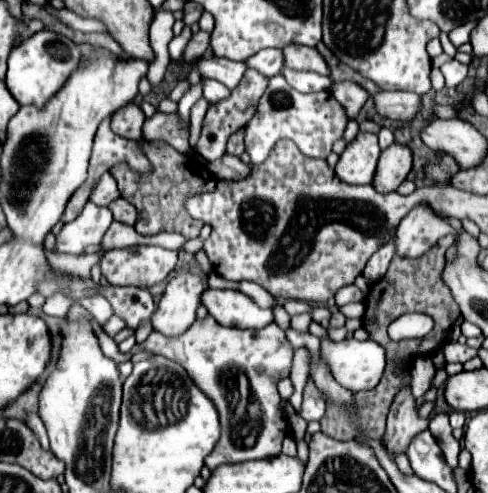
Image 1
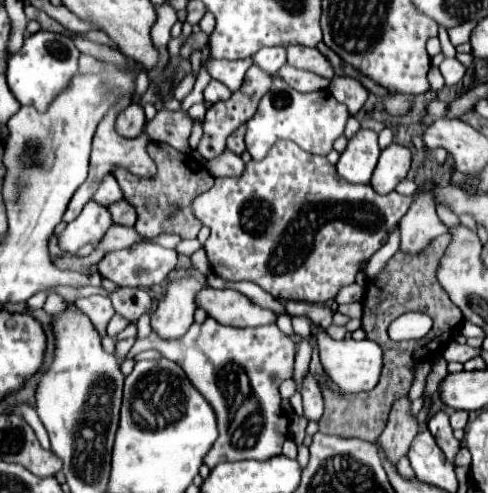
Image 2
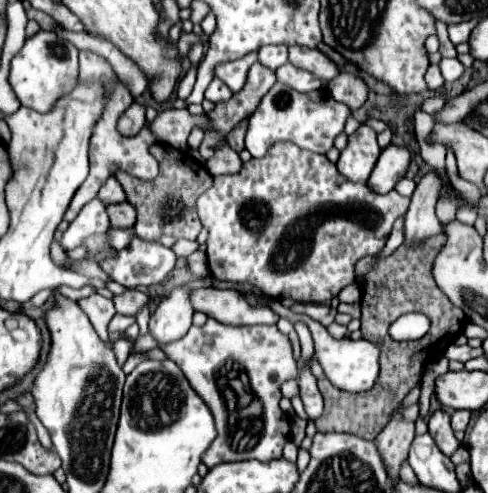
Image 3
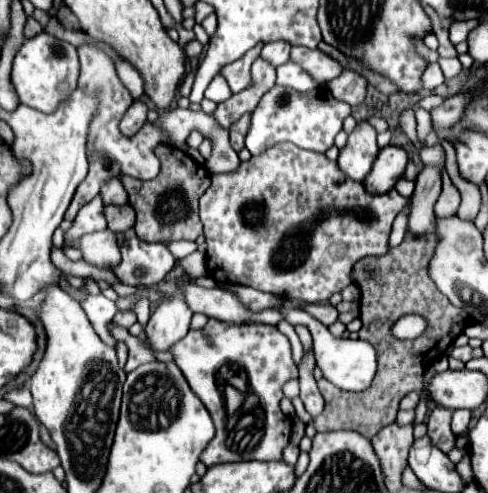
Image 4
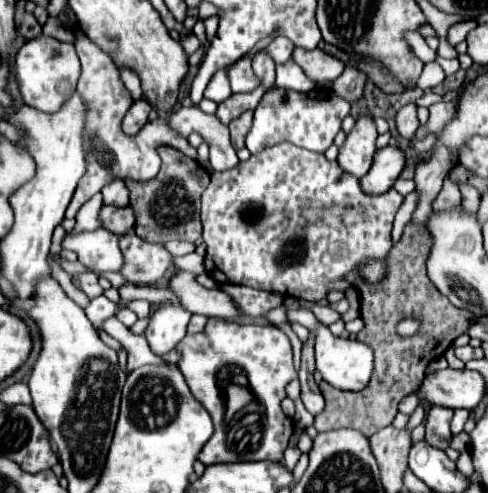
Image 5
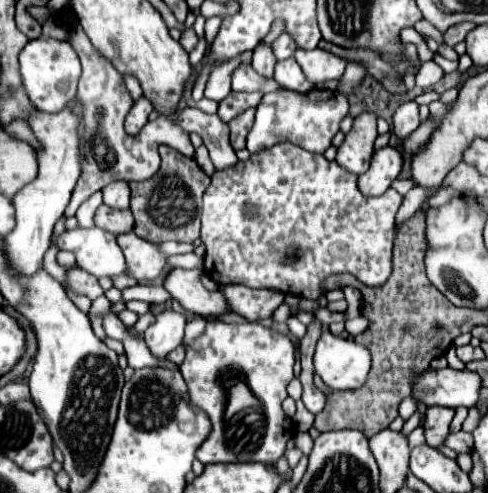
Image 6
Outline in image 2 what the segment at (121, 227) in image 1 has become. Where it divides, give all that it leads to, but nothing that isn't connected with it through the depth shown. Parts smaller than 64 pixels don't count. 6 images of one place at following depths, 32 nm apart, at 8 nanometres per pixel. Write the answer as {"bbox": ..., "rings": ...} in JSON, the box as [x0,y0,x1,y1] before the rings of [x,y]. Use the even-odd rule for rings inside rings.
{"bbox":[98,224,142,252],"rings":[[[112,224],[108,228],[108,232],[104,234],[102,242],[98,248],[104,246],[106,252],[112,252],[112,250],[120,250],[120,248],[130,248],[132,244],[140,242],[142,236],[136,234],[134,228],[128,228],[128,226],[118,226],[118,224]]]}

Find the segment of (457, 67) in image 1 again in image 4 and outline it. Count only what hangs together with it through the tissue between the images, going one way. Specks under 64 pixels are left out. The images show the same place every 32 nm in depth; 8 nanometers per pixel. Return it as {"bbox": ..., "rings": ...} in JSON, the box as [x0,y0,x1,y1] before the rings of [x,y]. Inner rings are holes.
{"bbox":[438,58,462,80],"rings":[[[440,58],[438,64],[440,64],[446,80],[452,80],[452,78],[456,78],[462,72],[462,64],[460,64],[458,58]]]}

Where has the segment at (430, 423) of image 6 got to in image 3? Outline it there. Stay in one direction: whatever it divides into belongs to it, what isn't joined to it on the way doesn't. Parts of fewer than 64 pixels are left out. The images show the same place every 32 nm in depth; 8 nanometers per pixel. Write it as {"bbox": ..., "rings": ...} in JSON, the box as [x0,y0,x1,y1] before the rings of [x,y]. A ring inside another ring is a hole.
{"bbox":[428,410,460,458],"rings":[[[436,410],[436,412],[430,416],[430,420],[428,420],[428,432],[430,432],[430,436],[434,438],[436,446],[438,446],[448,458],[458,450],[460,442],[456,440],[456,436],[454,436],[454,432],[452,432],[452,428],[450,428],[450,414],[448,414],[448,412]]]}

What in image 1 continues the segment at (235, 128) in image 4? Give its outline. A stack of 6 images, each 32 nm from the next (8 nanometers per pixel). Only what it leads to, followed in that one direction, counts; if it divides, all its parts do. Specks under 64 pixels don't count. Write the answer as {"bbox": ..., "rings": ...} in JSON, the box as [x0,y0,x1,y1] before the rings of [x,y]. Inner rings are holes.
{"bbox":[226,130,244,156],"rings":[[[244,130],[240,132],[234,132],[228,140],[228,146],[226,146],[226,152],[232,154],[232,156],[242,156],[244,152]]]}

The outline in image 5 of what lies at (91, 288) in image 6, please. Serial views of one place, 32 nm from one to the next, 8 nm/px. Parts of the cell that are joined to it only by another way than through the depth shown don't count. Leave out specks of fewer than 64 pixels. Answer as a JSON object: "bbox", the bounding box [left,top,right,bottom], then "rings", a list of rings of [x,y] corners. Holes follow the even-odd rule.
{"bbox":[74,274,102,298],"rings":[[[82,274],[82,276],[74,276],[78,280],[78,288],[82,292],[86,292],[90,298],[94,296],[100,296],[102,294],[102,288],[98,284],[98,278],[94,274]]]}

